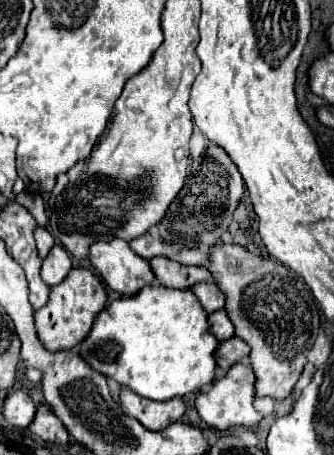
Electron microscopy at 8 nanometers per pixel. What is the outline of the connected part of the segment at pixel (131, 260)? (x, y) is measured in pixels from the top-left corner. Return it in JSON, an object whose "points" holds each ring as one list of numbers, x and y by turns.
{"points":[[122,239,94,243,88,259,102,275,102,281,124,297,136,295,142,287,154,283,156,279,148,261,138,257]]}

